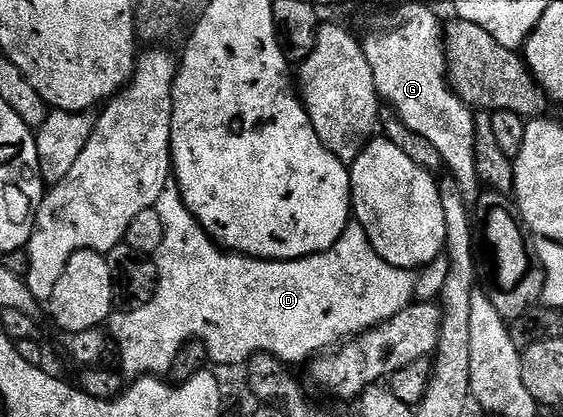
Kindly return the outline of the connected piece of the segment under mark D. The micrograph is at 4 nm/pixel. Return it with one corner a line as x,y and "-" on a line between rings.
177,182
165,185
155,209
163,229
160,247
152,257
157,267
157,287
144,305
130,313
115,312
108,321
111,342
120,357
125,378
167,374
178,351
191,341
198,341
205,347
207,360
212,365
241,366
258,353
267,353
283,363
309,362
333,350
339,343
375,329
415,300
419,274
413,269
401,269
385,262
373,250
368,235
357,223
347,225
344,235
322,253
295,261
259,261
256,257
243,257
214,244
188,211

